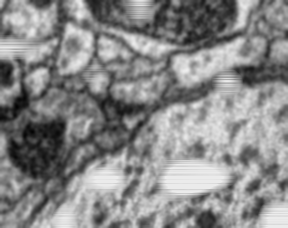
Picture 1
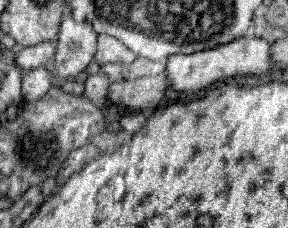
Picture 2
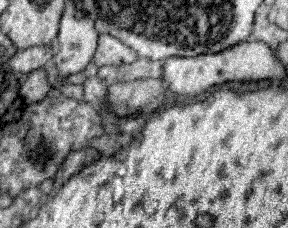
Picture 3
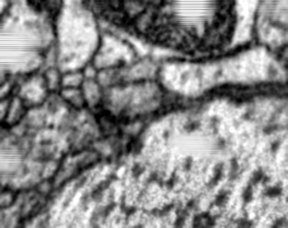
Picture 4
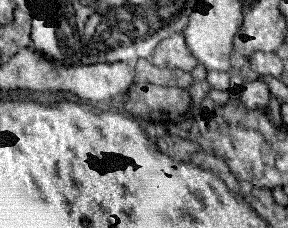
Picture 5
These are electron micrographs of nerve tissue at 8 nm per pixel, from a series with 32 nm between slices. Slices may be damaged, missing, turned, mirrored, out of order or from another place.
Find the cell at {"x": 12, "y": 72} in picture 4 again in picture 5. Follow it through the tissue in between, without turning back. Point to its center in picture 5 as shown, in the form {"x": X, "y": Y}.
{"x": 267, "y": 64}

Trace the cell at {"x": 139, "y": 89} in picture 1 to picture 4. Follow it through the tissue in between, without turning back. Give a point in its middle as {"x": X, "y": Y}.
{"x": 139, "y": 100}

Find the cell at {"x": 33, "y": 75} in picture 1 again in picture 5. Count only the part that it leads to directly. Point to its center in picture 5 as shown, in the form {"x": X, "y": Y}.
{"x": 255, "y": 95}

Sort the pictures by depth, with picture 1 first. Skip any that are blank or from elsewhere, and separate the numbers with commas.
1, 2, 3, 4, 5

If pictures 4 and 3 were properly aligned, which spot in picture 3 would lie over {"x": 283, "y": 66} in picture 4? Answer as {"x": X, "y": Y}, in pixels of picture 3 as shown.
{"x": 283, "y": 66}

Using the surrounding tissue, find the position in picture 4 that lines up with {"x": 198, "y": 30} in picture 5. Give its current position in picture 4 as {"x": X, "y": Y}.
{"x": 89, "y": 30}

